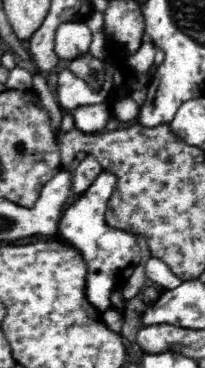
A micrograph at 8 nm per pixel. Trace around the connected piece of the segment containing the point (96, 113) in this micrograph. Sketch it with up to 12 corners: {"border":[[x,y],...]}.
{"border":[[108,104],[80,106],[78,130],[100,132],[110,118]]}

